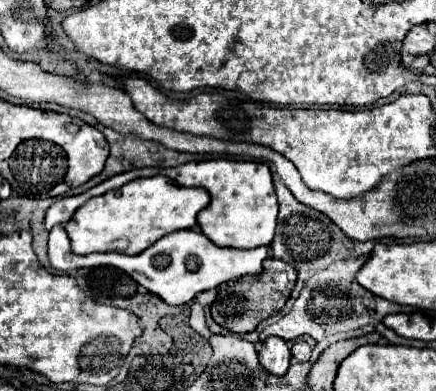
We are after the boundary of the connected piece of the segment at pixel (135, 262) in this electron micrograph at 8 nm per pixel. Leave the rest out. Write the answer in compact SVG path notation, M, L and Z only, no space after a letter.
M61 225L53 227L49 233L49 261L51 267L59 271L71 271L81 267L101 267L111 265L127 275L131 275L139 285L143 285L153 295L161 297L167 305L185 305L189 303L197 293L215 289L217 285L241 279L245 275L259 275L263 259L269 257L267 247L257 249L225 249L217 247L213 241L209 241L203 233L197 231L173 231L165 237L161 237L155 245L145 249L139 255L123 255L123 253L93 253L93 255L73 255L71 241Z

